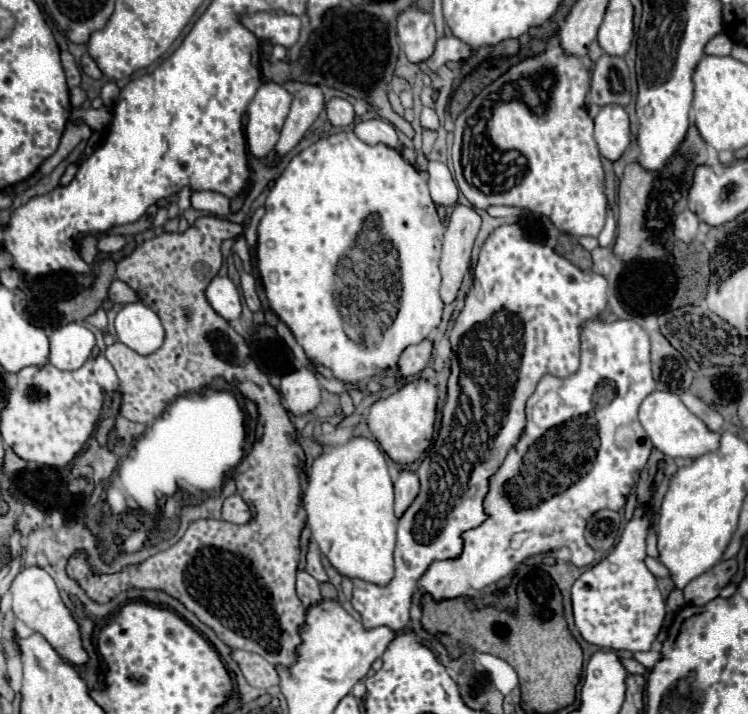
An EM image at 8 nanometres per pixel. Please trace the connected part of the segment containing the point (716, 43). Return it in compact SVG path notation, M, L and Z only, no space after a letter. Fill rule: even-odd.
M716 34L704 48L706 54L714 54L714 56L730 56L732 52L732 40L726 34Z

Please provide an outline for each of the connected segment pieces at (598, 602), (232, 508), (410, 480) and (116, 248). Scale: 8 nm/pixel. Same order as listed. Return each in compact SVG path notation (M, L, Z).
M636 508L616 548L602 562L590 566L572 586L576 628L586 642L598 648L632 654L650 650L666 616L666 602L656 586L656 578L644 564L648 520L642 514L644 510Z
M234 494L224 500L222 518L232 524L246 524L250 520L250 508L238 494Z
M402 470L398 480L394 482L394 492L396 492L396 516L402 516L402 512L412 504L412 500L416 498L418 494L418 476L416 472L410 472L410 470Z
M108 234L108 236L98 238L98 248L100 248L100 252L106 252L106 254L120 252L124 248L124 244L126 244L126 238L118 236L118 234Z

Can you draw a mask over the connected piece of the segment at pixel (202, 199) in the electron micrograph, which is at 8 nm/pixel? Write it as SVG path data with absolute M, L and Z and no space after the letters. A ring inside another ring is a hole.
M194 192L192 206L216 216L226 216L230 212L230 200L218 192Z

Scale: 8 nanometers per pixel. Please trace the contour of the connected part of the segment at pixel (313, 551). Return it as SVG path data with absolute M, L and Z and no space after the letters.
M310 542L310 548L308 548L308 554L306 554L306 572L310 576L314 576L318 582L328 582L328 576L322 568L322 562L320 562L320 550L314 542Z

